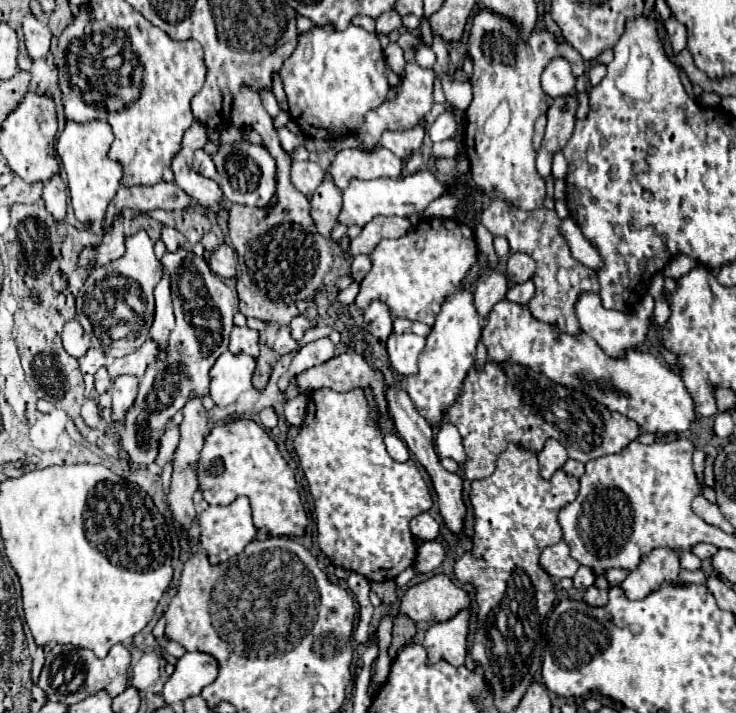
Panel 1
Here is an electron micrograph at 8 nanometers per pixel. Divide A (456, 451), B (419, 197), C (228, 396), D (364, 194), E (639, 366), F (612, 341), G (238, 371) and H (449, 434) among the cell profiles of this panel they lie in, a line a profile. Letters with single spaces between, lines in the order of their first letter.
A H
B D
C G
E
F

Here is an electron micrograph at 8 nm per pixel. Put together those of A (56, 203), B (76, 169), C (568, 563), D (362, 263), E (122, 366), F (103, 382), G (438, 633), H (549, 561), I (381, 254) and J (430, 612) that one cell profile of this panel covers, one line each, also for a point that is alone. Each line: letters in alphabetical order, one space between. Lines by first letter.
A
B
C H
D
E
F
G
I
J

